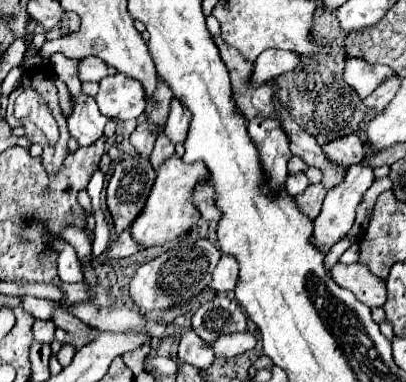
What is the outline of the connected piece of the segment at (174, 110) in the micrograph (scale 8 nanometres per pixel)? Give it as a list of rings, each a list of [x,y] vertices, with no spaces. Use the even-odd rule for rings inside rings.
[[[177,97],[171,99],[171,111],[169,111],[169,119],[165,123],[165,135],[169,137],[169,141],[173,145],[185,141],[189,131],[189,113],[185,113],[185,105],[181,105],[181,101],[177,101]]]

